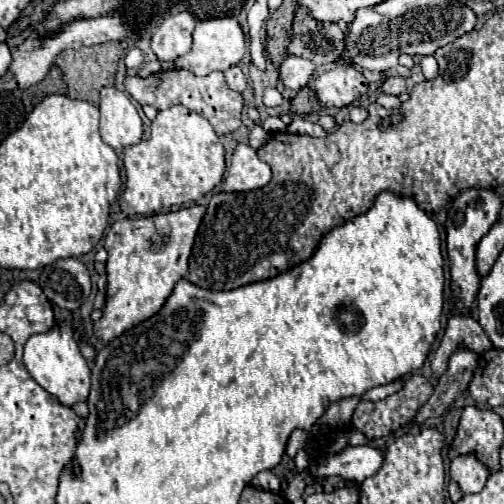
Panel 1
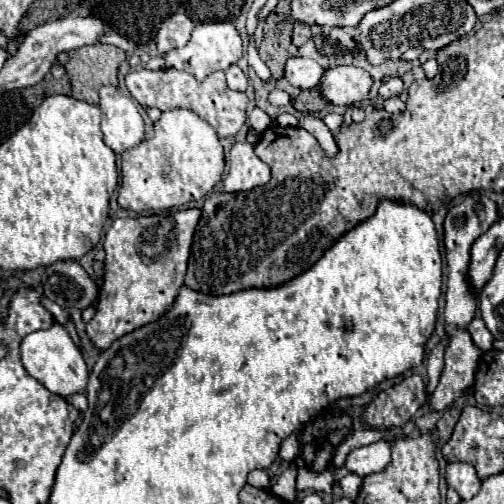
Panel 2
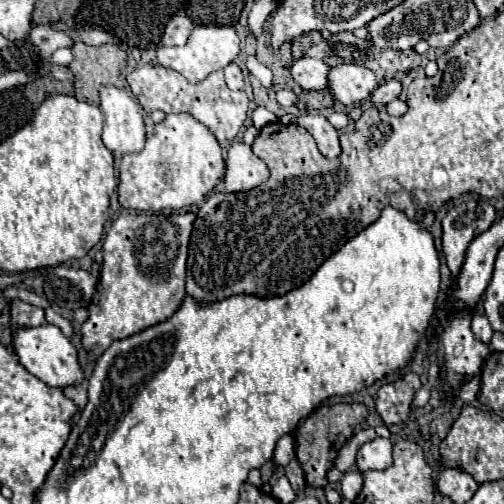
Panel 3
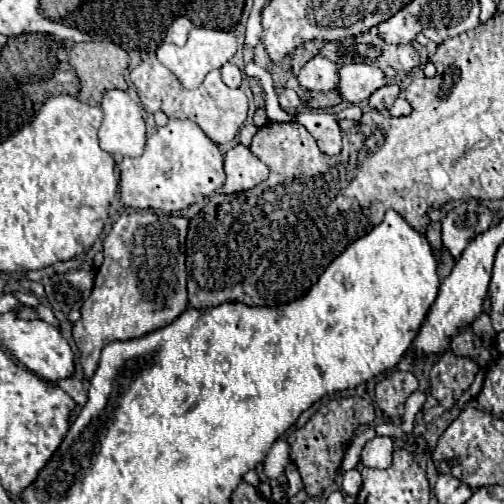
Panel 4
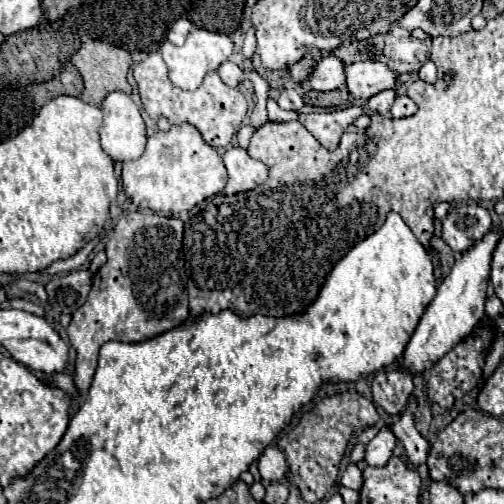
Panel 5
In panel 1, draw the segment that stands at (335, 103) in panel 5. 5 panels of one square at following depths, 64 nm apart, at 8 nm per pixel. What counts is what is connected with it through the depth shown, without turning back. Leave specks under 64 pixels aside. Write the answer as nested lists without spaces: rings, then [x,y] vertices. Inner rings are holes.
[[[302,88],[302,90],[290,100],[290,112],[292,112],[292,114],[306,116],[306,114],[320,112],[320,110],[322,110],[322,106],[320,106],[314,90],[310,90],[310,88]]]

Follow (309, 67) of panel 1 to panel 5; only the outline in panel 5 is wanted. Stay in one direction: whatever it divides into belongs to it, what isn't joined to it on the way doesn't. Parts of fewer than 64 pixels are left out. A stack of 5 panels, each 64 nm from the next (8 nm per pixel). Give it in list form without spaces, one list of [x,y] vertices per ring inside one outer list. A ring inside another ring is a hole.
[[[326,56],[318,60],[312,72],[308,74],[304,86],[318,90],[318,92],[344,88],[344,64],[334,56]]]

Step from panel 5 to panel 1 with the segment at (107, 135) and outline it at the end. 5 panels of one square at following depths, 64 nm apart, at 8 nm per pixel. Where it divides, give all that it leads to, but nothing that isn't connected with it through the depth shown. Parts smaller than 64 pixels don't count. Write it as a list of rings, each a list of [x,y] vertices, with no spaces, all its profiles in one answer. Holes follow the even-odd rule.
[[[116,88],[100,90],[100,136],[118,154],[142,138],[142,120],[136,106]]]

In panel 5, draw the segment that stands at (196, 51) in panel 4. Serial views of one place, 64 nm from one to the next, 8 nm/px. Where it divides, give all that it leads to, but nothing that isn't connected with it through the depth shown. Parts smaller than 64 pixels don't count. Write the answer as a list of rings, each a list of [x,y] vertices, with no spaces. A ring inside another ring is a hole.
[[[196,28],[196,30],[192,30],[188,34],[188,38],[186,38],[186,42],[182,46],[174,46],[170,42],[162,42],[158,52],[160,52],[160,56],[164,58],[164,62],[168,66],[170,80],[182,90],[196,90],[210,70],[218,70],[218,66],[232,56],[234,42],[226,34],[208,32],[204,28]]]

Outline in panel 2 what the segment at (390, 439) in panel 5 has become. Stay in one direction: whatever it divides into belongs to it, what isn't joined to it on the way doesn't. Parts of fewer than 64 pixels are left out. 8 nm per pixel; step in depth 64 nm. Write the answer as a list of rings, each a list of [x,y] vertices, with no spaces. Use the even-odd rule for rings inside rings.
[[[380,440],[380,442],[374,442],[370,446],[362,446],[362,448],[352,450],[346,456],[344,468],[348,472],[364,478],[368,474],[384,470],[388,460],[390,460],[390,444],[386,440]]]

